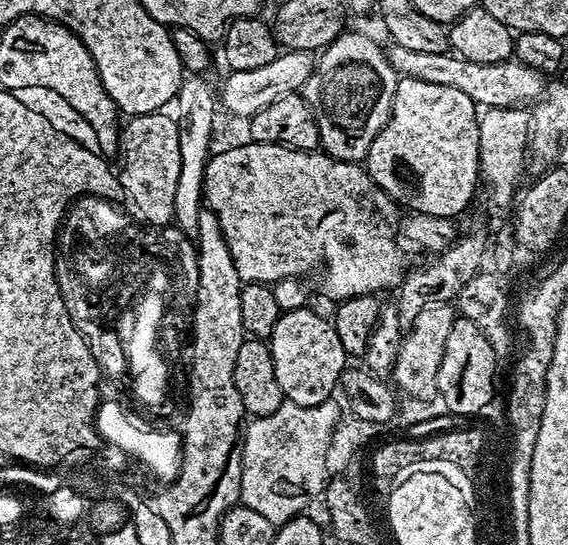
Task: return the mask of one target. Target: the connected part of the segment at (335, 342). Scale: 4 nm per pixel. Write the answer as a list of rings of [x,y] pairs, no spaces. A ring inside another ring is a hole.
[[[312,308],[285,310],[273,328],[269,345],[273,356],[273,372],[286,401],[298,406],[316,406],[336,393],[339,378],[348,369],[349,356],[341,348],[334,321],[322,318]]]

